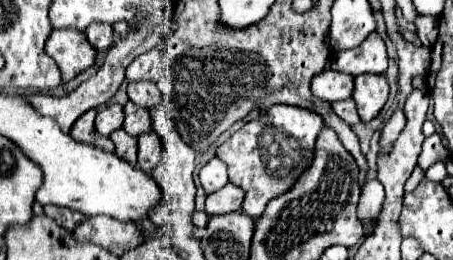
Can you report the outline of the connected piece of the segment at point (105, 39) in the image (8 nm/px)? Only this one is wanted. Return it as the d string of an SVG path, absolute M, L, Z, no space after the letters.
M94 24L90 26L90 30L86 30L86 38L98 52L104 52L112 46L112 34L114 30L110 24Z

